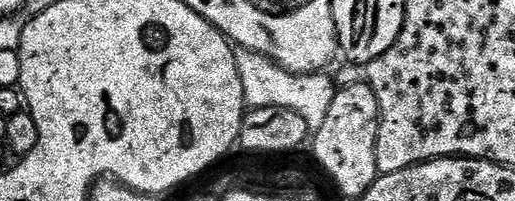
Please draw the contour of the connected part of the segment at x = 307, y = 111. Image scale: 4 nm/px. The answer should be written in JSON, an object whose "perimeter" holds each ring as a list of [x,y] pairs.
{"perimeter":[[[239,48],[236,52],[236,68],[240,71],[240,83],[244,83],[244,99],[250,109],[284,107],[288,111],[296,111],[296,115],[304,119],[304,123],[311,131],[317,131],[320,123],[324,123],[336,92],[336,81],[333,76],[325,72],[309,75],[293,73],[280,67],[272,59],[243,48]]]}

